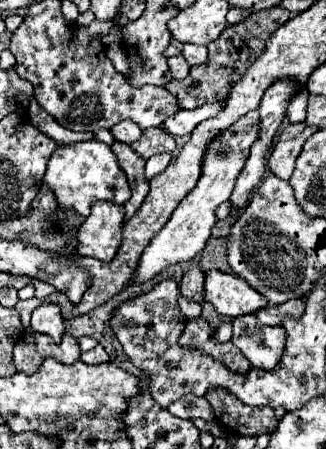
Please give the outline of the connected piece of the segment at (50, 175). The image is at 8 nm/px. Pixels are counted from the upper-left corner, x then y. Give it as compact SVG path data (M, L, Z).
M99 140L91 142L75 142L69 146L57 146L55 154L51 154L47 162L47 170L43 176L43 184L49 186L57 198L57 204L65 212L75 212L79 216L87 216L87 208L93 202L107 200L113 204L123 204L129 200L129 182L119 166L111 148Z

